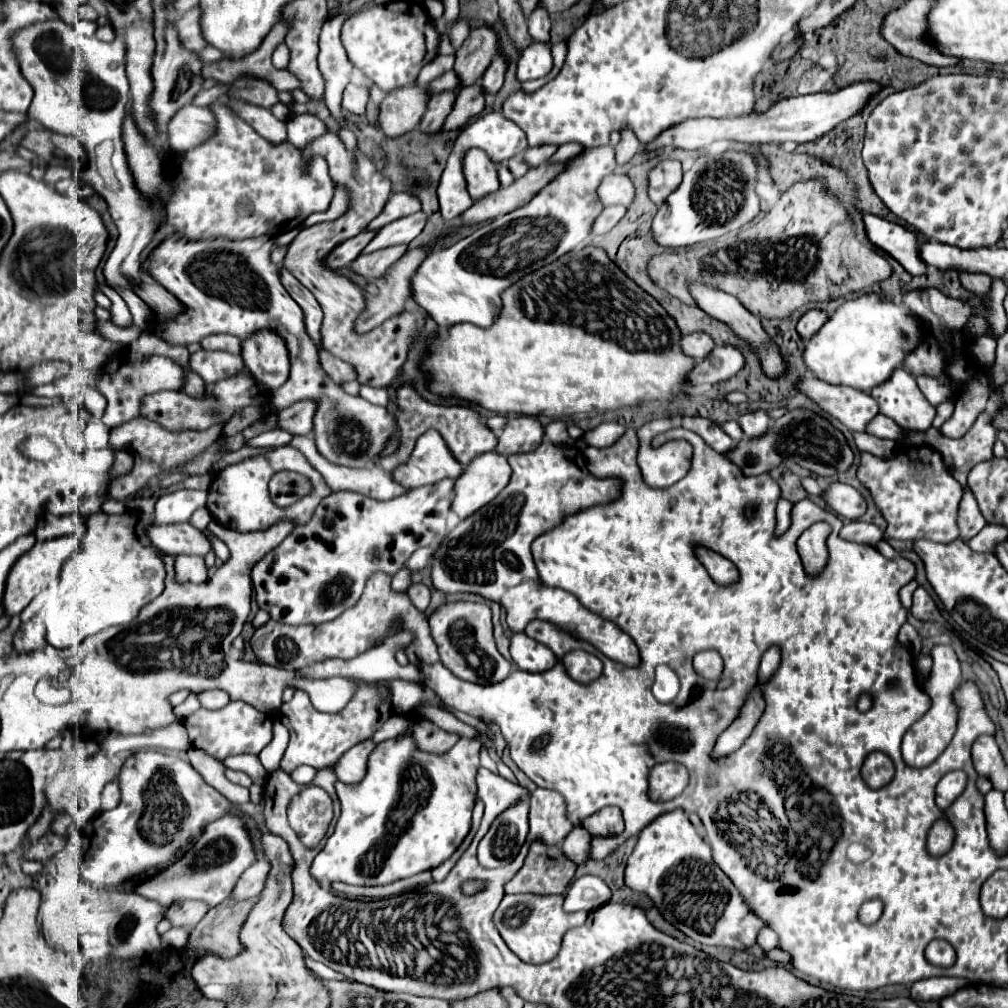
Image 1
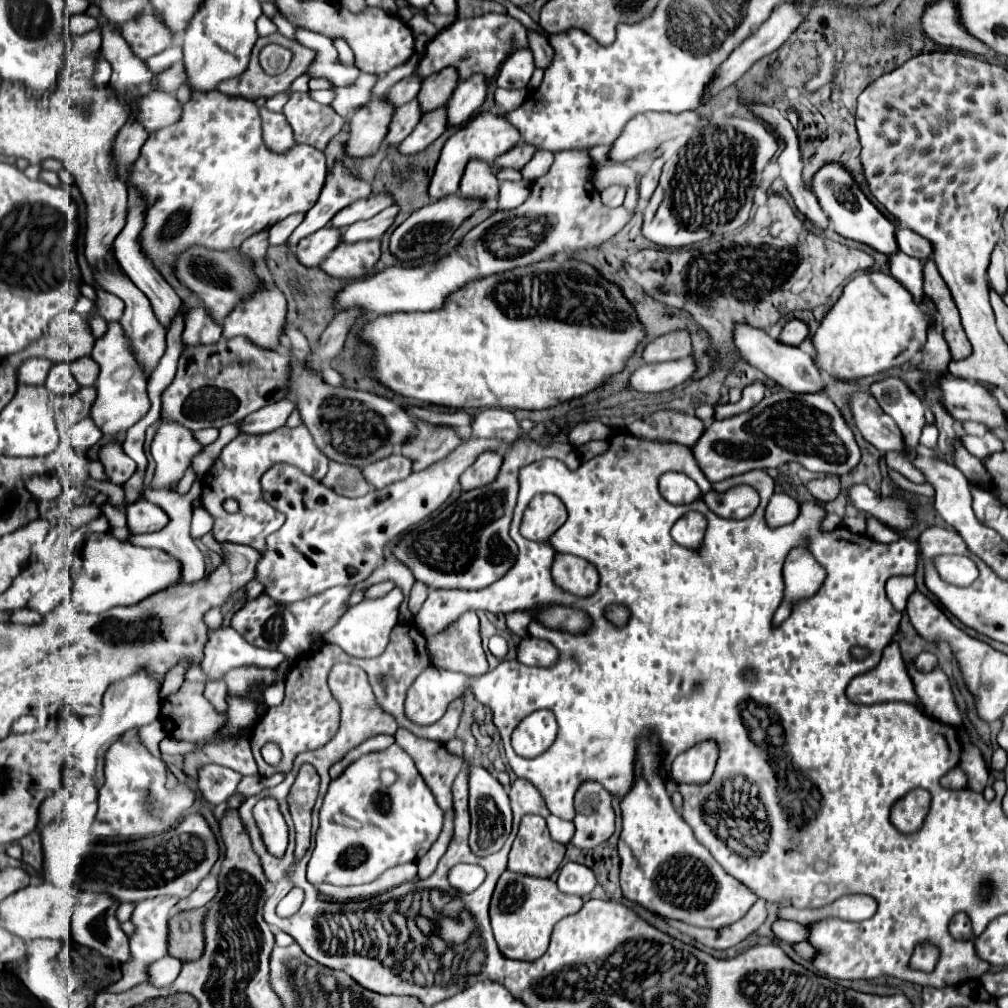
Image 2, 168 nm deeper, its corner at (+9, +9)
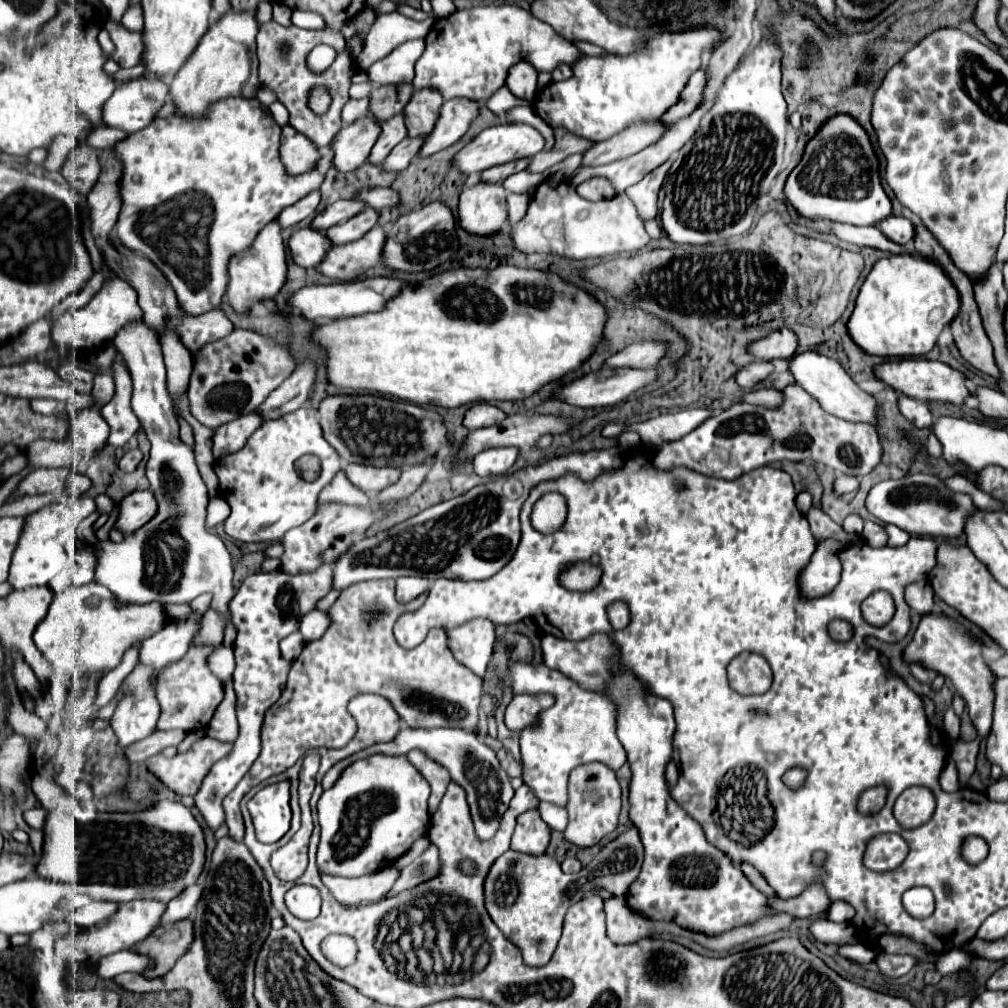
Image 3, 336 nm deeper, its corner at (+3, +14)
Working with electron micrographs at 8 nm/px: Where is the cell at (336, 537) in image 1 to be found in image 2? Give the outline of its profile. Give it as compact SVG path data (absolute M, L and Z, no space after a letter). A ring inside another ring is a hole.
M470 438L464 442L464 446L458 446L448 458L428 466L426 470L410 474L406 480L394 482L382 490L370 490L366 496L360 498L348 498L340 496L328 486L322 486L322 482L306 476L300 468L290 464L274 464L264 476L262 476L262 494L264 500L286 514L286 522L280 530L270 534L266 538L266 548L262 550L262 556L256 566L256 580L264 586L264 594L270 596L278 604L294 604L300 600L306 600L310 596L318 596L334 586L356 586L362 584L382 562L386 548L400 540L406 532L416 528L424 518L428 518L432 512L436 512L450 494L458 488L460 474L478 458L484 450L498 450L502 448L502 442L484 442L482 438Z

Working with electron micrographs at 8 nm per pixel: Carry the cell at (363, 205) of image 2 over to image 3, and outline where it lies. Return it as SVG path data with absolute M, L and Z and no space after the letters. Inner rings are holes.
M336 201L332 205L328 205L324 211L320 211L318 215L314 215L310 227L316 229L316 231L326 231L354 215L358 215L362 211L364 203L362 201Z

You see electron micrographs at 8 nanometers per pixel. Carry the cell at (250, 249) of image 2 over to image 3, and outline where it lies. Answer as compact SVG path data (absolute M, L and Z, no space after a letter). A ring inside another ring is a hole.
M270 221L254 239L252 247L236 253L230 259L228 265L228 297L230 297L230 305L238 311L238 313L248 313L250 305L254 301L262 301L262 299L270 299L274 297L280 287L286 281L286 253L284 253L284 243L282 243L282 235L280 235L280 225L278 221Z

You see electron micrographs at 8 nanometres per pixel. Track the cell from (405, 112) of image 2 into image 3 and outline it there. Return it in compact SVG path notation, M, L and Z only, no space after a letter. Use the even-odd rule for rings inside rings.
M402 115L392 117L390 121L384 121L380 127L382 127L382 133L380 133L376 145L372 147L370 157L368 157L370 165L382 165L382 161L386 159L386 155L408 135Z

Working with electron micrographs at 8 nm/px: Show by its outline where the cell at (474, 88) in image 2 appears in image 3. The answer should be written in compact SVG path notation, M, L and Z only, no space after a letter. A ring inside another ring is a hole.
M450 99L442 105L440 117L436 121L434 131L426 137L418 157L430 157L438 151L448 149L468 131L470 121L478 115L478 103L472 99Z

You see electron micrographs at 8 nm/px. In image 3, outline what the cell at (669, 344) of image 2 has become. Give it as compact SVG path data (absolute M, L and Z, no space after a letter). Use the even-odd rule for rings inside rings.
M642 341L642 343L632 343L626 349L610 355L604 365L612 369L628 367L628 369L654 369L658 359L664 355L664 343L658 341Z

